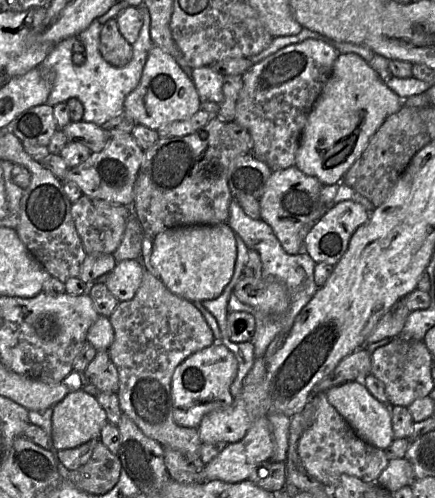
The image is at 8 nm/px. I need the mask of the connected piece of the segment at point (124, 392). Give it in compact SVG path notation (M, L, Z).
M143 268L142 282L136 295L133 297L133 299L129 301L119 302L118 306L109 317L109 321L111 322L112 327L114 329L114 341L108 351L110 355L110 362L115 364L119 375L119 388L117 395L122 413L127 415L131 420L133 420L147 437L152 438L156 440L158 443L160 443L164 449L176 450L189 459L201 459L202 442L200 441L198 429L180 426L174 420L171 396L171 383L175 369L183 361L185 361L192 354L204 348L207 348L216 342L213 332L207 324L204 316L194 306L192 302L185 300L169 291L160 279L154 277L146 268Z

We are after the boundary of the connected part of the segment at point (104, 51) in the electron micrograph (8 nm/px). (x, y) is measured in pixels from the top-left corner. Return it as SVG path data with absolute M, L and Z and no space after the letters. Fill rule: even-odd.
M110 19L103 24L99 51L103 59L114 67L124 67L131 61L132 44L121 35L116 19Z

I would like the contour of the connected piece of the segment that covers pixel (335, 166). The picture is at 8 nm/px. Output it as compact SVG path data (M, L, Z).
M354 53L341 54L336 59L329 79L308 114L299 139L295 167L304 174L315 177L322 185L343 183L344 175L361 156L370 138L388 116L402 107L403 99L387 86L368 62Z

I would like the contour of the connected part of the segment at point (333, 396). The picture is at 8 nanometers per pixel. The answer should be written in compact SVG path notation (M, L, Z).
M349 381L326 390L328 402L350 425L356 435L366 443L385 450L394 440L390 406L383 404L369 393L362 381Z

